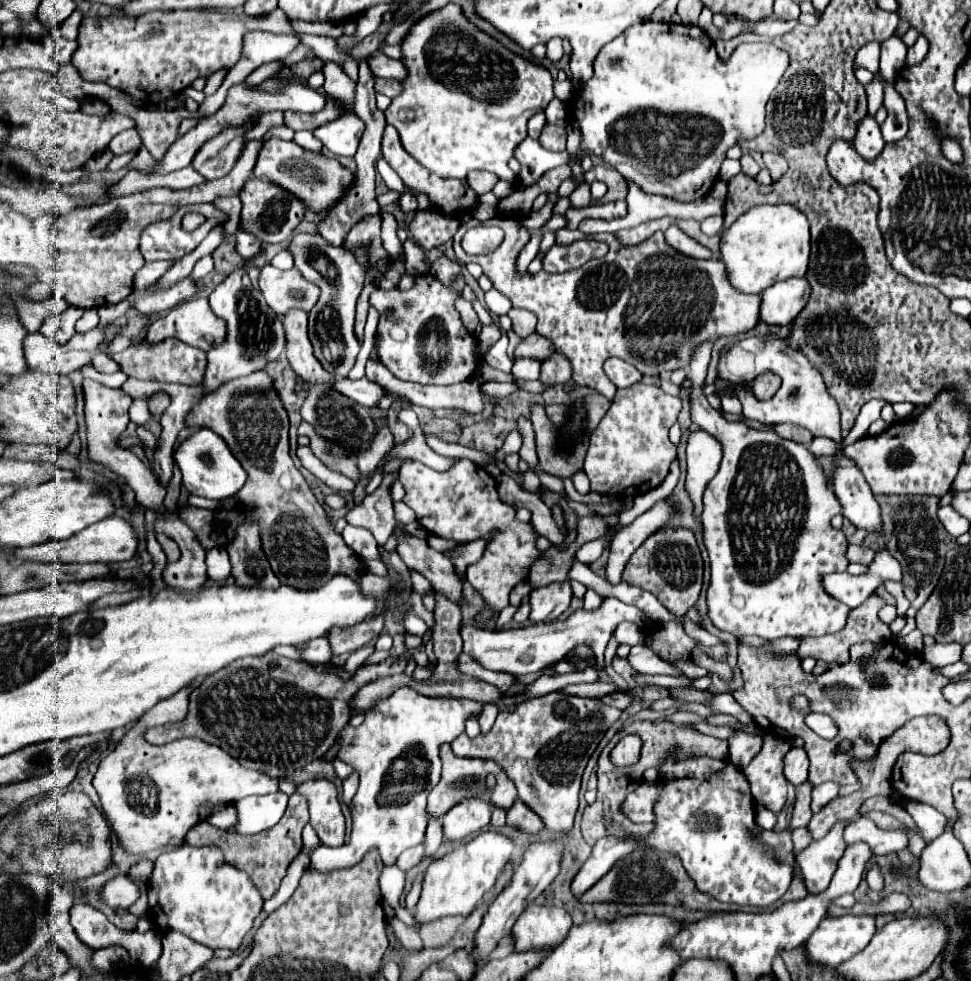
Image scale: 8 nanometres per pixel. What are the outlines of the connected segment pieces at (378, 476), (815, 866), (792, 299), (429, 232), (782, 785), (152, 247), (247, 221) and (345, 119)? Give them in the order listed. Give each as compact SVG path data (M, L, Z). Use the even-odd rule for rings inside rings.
M414 431L414 435L402 443L394 443L394 447L382 457L382 461L378 463L376 471L374 471L374 477L370 479L368 487L366 487L366 493L372 493L380 481L382 481L382 469L394 461L394 459L400 459L400 461L406 461L406 459L416 459L416 461L422 461L424 465L432 467L432 469L438 469L438 471L446 471L450 467L454 467L460 459L458 457L446 457L446 455L440 455L436 453L434 449L430 449L426 445L426 439L424 439L424 433L422 431Z
M852 821L838 822L838 829L832 827L824 839L820 839L818 843L810 843L804 851L796 855L796 863L810 893L820 893L824 887L828 887L836 865L846 851L846 845L842 843L840 835L843 835L844 829L850 823Z
M790 279L772 285L762 293L760 321L768 325L788 325L802 311L810 297L806 279Z
M418 211L412 219L412 235L420 247L432 249L452 241L454 233L460 227L458 217L438 215L438 211Z
M768 733L764 737L762 751L742 769L746 779L752 785L752 795L756 803L766 805L766 809L778 813L786 803L786 777L782 773L782 759L792 747L792 741Z
M184 205L184 207L178 207L178 211L176 211L176 213L174 213L174 215L170 217L170 219L162 219L162 221L154 221L154 223L150 223L150 225L148 225L148 227L146 227L144 231L142 231L142 237L140 237L140 251L142 251L144 259L146 259L146 261L174 261L174 259L180 259L180 257L184 257L184 255L192 253L192 251L194 251L194 249L196 249L196 247L200 245L200 241L202 241L202 239L204 239L204 237L206 237L206 235L210 233L210 229L212 229L212 227L214 227L214 225L216 225L218 221L226 221L226 215L224 215L222 211L218 211L218 209L204 209L204 207L210 207L210 205ZM202 209L204 209L204 211L210 211L210 213L202 213ZM192 211L196 211L196 213L202 213L202 215L206 215L206 221L204 221L204 223L202 223L202 225L198 227L198 229L194 229L194 231L186 231L186 229L182 227L182 217L184 217L186 213L192 213Z
M252 177L244 183L238 197L242 201L240 221L242 221L244 229L254 233L258 239L262 239L266 243L282 243L284 239L288 239L292 235L294 227L302 221L304 211L306 211L306 205L300 197L292 195L290 191L282 189L276 183L262 181L262 179L256 179L256 177Z
M350 113L350 115L342 115L342 117L322 125L322 127L314 129L312 133L334 155L354 157L358 143L360 143L360 137L362 137L362 131L364 131L362 119L358 119L358 115L354 115L354 113Z

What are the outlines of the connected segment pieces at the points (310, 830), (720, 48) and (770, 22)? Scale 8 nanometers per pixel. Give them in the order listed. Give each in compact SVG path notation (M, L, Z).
M308 823L302 832L303 846L302 852L308 854L308 850L312 848L317 848L320 844L320 840L314 831L314 828L310 823Z
M740 35L740 37L734 37L734 39L730 39L730 41L716 41L714 45L716 45L718 55L723 59L728 59L742 41L746 41L746 37Z
M767 19L764 21L761 21L753 27L749 32L761 36L782 36L783 34L787 33L788 31L791 31L799 24L799 21L792 20L792 21L782 21L782 20L773 20L773 19Z

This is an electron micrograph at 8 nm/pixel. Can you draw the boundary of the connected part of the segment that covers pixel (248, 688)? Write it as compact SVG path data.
M266 653L260 657L242 657L200 681L200 685L190 695L190 709L184 721L172 723L172 727L170 725L154 727L146 733L146 739L152 745L164 745L168 741L182 739L182 737L200 737L208 743L222 747L224 751L240 759L246 767L258 769L276 779L284 779L292 775L294 771L302 769L312 759L320 759L334 745L338 733L348 723L348 711L350 711L348 703L350 703L350 697L358 691L358 687L378 677L402 673L404 667L406 667L406 657L400 657L400 659L388 657L382 663L356 669L350 681L342 681L336 675L314 673L312 667L308 667L306 663L292 661L276 653Z

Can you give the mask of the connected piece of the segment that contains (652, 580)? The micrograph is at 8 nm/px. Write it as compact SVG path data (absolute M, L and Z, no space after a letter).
M670 527L648 537L628 559L624 567L624 583L646 589L658 597L658 601L672 613L684 615L698 599L702 587L704 563L696 545L696 537L690 529Z

